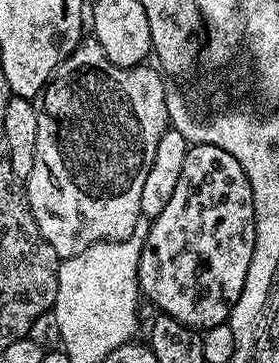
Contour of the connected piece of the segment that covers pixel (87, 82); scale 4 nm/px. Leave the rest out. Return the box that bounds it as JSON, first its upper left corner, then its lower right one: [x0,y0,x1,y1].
[24,36,170,259]

